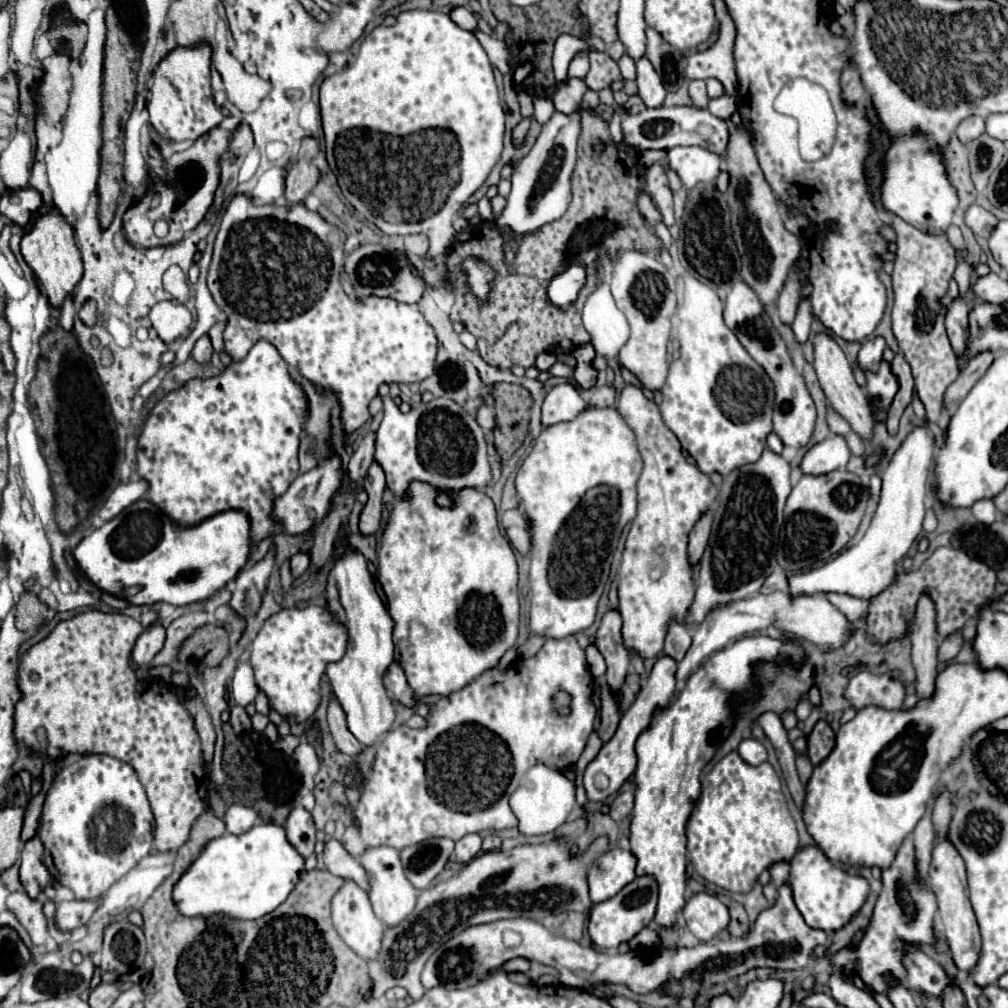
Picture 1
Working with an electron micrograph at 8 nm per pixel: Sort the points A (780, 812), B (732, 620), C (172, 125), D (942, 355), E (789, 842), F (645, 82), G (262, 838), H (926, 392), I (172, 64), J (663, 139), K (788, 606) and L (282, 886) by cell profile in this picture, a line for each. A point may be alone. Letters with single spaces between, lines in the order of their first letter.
A E
B K
C I
D H
F
G L
J

